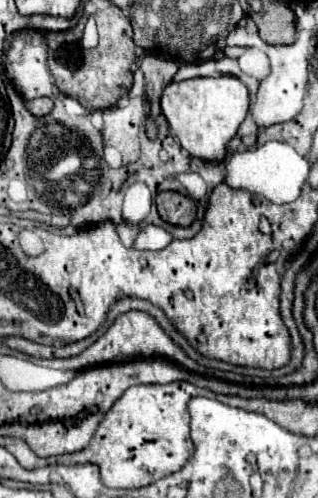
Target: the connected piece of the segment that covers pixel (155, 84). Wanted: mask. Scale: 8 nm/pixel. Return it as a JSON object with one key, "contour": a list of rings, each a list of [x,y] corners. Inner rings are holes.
{"contour":[[[145,54],[141,58],[141,70],[145,74],[145,90],[147,90],[147,98],[149,98],[149,104],[151,104],[151,118],[155,118],[157,114],[161,114],[161,108],[159,108],[159,98],[161,98],[161,92],[163,88],[173,80],[175,72],[179,70],[179,64],[175,60],[165,60],[161,56],[155,56],[155,54]]]}

